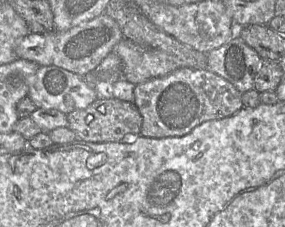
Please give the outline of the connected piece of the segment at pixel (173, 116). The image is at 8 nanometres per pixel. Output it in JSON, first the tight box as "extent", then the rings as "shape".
{"extent":[134,67,244,137],"shape":[[[181,67],[170,74],[135,85],[134,102],[142,116],[143,137],[178,137],[199,124],[232,116],[244,108],[241,93],[228,81],[207,69]]]}

